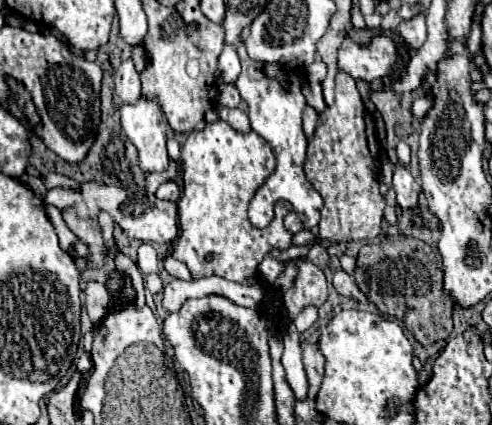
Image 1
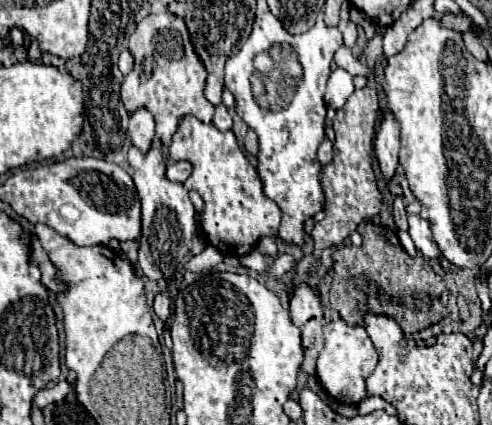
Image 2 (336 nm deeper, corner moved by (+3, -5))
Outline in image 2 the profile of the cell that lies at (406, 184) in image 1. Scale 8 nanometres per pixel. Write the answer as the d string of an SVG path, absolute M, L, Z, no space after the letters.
M418 202L408 204L408 206L406 206L406 214L408 214L408 224L410 224L408 234L412 236L412 242L414 242L416 250L422 252L424 258L438 260L438 258L440 258L440 248L438 248L438 244L432 240L430 224L420 216L420 204L418 204Z

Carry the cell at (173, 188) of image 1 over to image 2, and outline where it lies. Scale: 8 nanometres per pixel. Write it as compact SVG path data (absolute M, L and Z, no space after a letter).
M180 160L180 162L172 162L168 164L166 168L166 176L174 182L186 182L186 178L192 174L192 164L186 162L186 160Z

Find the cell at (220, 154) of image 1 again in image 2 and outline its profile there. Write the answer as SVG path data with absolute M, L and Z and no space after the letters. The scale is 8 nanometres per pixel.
M186 114L178 122L178 130L172 136L172 144L170 144L168 156L174 162L188 160L194 166L194 172L184 182L184 186L188 190L196 190L202 196L202 200L204 200L204 214L202 214L204 234L208 238L208 242L212 246L216 246L222 254L228 254L228 256L244 256L244 254L248 254L256 246L256 242L260 238L264 238L264 236L274 238L278 234L278 226L280 226L282 212L280 212L278 204L264 194L262 182L260 182L254 166L250 164L250 160L246 158L246 154L238 146L238 140L236 140L236 136L232 132L220 132L214 124L204 124L196 116Z

